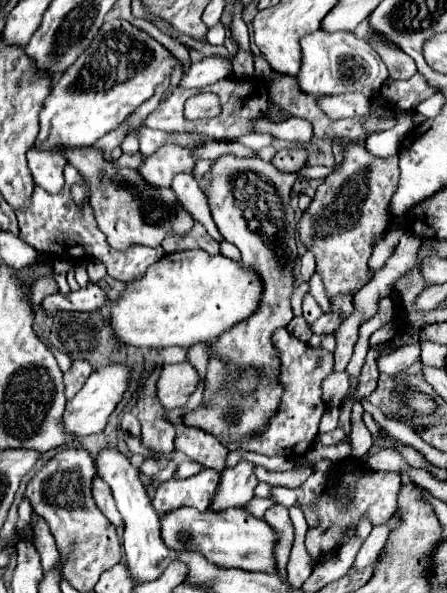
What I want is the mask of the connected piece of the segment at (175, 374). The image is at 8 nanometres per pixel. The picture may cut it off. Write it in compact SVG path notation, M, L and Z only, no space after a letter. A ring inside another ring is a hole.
M190 362L164 364L158 378L158 398L168 410L178 408L188 402L188 396L196 390L198 382L200 376Z

